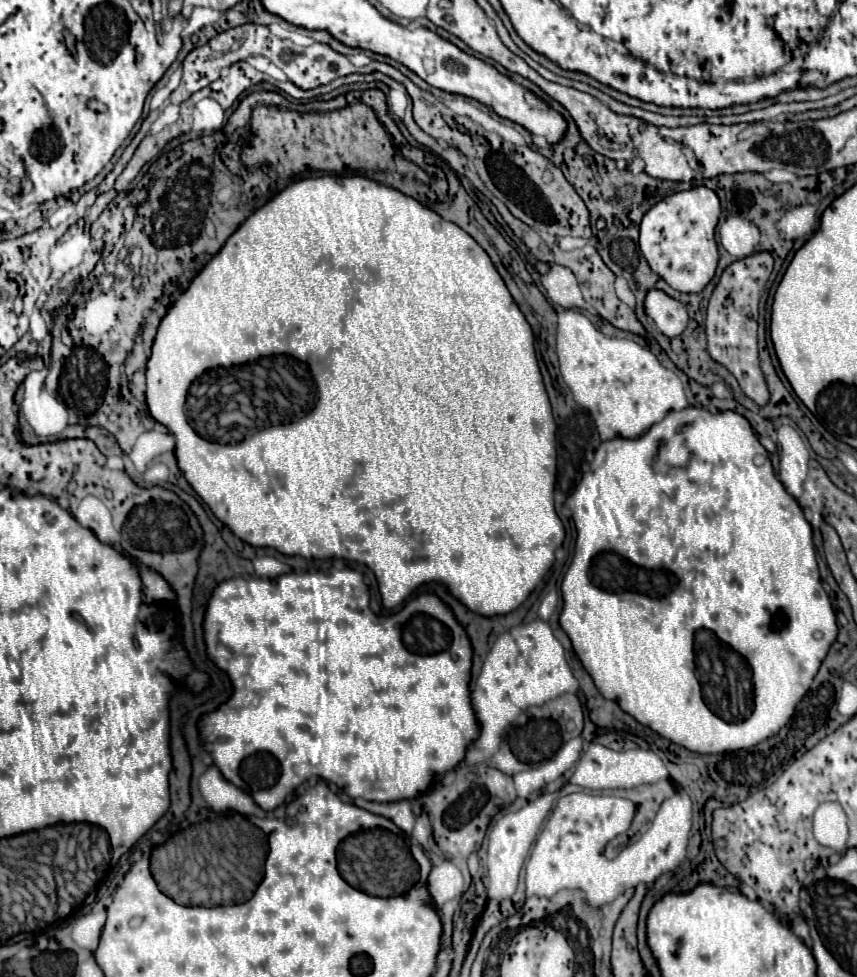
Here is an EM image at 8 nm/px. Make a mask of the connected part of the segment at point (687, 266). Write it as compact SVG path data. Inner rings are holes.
M692 187L674 193L656 203L640 223L640 251L650 269L660 275L672 289L682 293L698 293L714 277L718 265L718 245L714 229L722 207L718 195L708 187Z

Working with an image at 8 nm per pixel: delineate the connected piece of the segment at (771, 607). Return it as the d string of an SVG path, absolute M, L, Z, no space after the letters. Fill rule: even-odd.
M686 407L682 411L670 411L660 423L652 425L644 435L636 439L602 441L602 445L596 449L592 471L582 477L580 485L570 495L566 505L572 509L572 518L576 523L578 535L576 535L572 565L568 573L564 575L564 581L560 587L562 599L564 599L564 609L560 613L560 627L568 633L578 659L582 661L584 669L594 679L594 685L598 687L598 691L606 699L616 701L622 711L630 713L642 725L650 727L664 739L676 745L682 745L693 753L710 755L710 753L736 752L749 749L752 745L776 735L794 715L800 699L810 691L814 675L822 659L826 657L832 641L838 635L838 625L836 625L836 615L832 611L830 599L820 583L816 551L814 551L814 541L812 541L812 527L804 519L804 513L798 501L784 489L784 485L774 475L774 467L770 463L768 451L758 441L748 419L736 411L710 413L704 409ZM710 615L732 615L732 619L718 619L716 623L716 621L710 621ZM698 629L710 629L714 633L718 631L716 637L726 641L732 649L736 649L748 659L752 667L752 683L754 683L754 707L748 719L726 723L704 705L700 685L694 675L694 633Z

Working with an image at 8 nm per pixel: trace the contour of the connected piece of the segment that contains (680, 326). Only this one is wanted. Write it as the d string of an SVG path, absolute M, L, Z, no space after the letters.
M658 289L648 291L644 307L646 307L646 315L654 319L656 327L666 337L678 337L688 325L686 307L680 301L668 297L664 291Z

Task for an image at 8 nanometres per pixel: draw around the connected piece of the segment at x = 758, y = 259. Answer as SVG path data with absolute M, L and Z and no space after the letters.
M760 251L734 261L730 267L726 267L718 285L714 287L706 315L706 337L710 357L720 365L724 365L738 379L742 391L758 405L766 405L770 399L768 385L760 369L756 345L758 301L770 273L772 273L772 255L768 251Z

